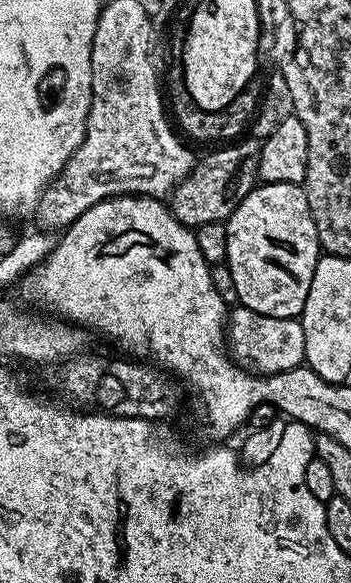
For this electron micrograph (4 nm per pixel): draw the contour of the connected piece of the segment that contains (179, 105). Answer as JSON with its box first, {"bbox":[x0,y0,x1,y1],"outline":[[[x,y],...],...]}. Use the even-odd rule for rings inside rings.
{"bbox":[164,65,264,145],"outline":[[[174,65],[174,67],[164,71],[164,87],[168,92],[168,107],[172,112],[173,122],[177,124],[181,134],[187,140],[199,139],[202,143],[214,143],[210,145],[229,144],[231,141],[247,134],[248,128],[258,114],[259,104],[264,94],[264,83],[260,79],[258,77],[250,79],[246,88],[224,109],[209,111],[208,109],[200,109],[200,105],[196,105],[196,101],[192,101],[192,97],[186,88],[184,69],[180,65]]]}

